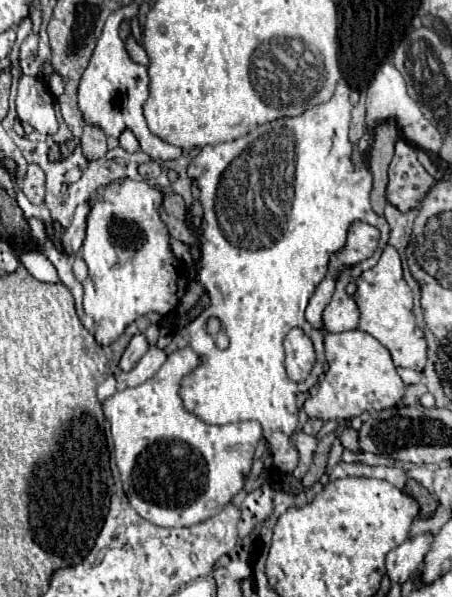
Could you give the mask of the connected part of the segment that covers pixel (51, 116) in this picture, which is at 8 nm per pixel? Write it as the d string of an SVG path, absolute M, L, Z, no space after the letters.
M21 77L17 93L17 115L43 135L55 135L59 121L55 115L55 97L39 77Z

